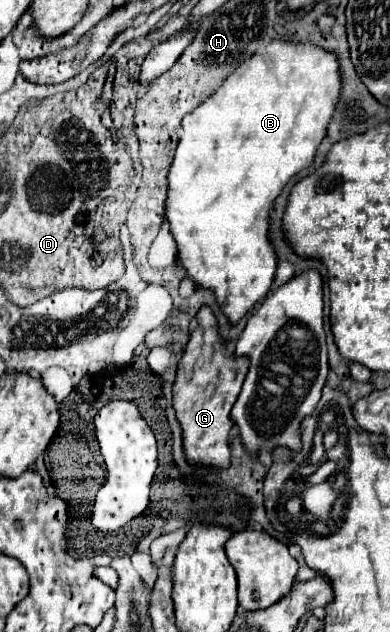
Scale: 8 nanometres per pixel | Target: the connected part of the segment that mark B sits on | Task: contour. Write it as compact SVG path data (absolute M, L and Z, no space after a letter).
M269 41L267 47L261 53L253 53L249 59L245 59L225 81L223 85L211 95L207 97L197 109L193 109L191 113L187 113L183 117L183 125L181 125L181 141L177 145L177 153L169 171L169 195L167 195L167 203L165 203L165 217L169 221L173 239L177 241L177 249L179 249L179 261L187 271L187 277L191 277L197 285L211 289L217 295L217 301L223 309L223 313L229 317L231 323L237 323L251 307L255 307L259 301L263 301L263 297L269 293L273 279L275 279L275 269L277 269L277 255L273 249L273 243L269 239L269 211L273 209L275 199L281 195L285 183L297 175L299 171L307 169L313 165L315 153L321 145L321 141L327 135L327 127L329 121L337 109L337 103L341 99L341 91L343 91L343 79L339 73L339 61L337 55L333 51L325 51L323 47L315 45L315 43L295 43L295 41Z

